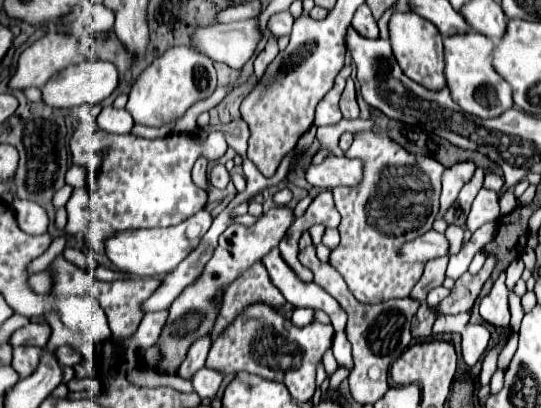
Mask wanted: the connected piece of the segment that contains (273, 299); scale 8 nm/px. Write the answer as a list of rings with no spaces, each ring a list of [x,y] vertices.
[[[255,262],[241,278],[237,278],[227,288],[219,312],[219,322],[215,322],[211,342],[215,342],[221,336],[221,332],[225,332],[225,328],[245,312],[247,306],[257,302],[271,306],[275,312],[281,312],[281,308],[287,304],[287,300],[277,290],[277,286],[273,286],[263,262]]]

